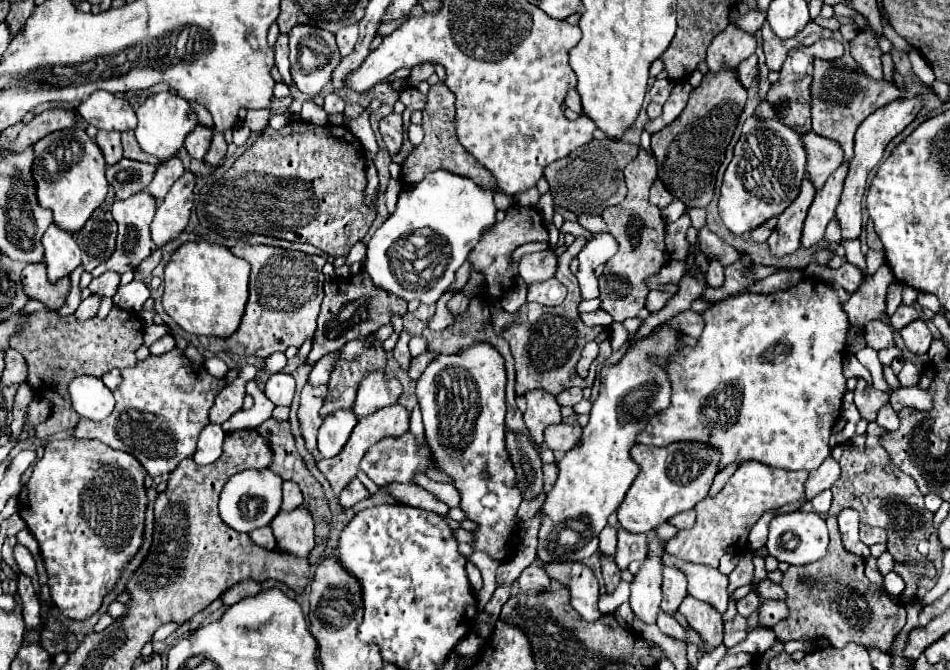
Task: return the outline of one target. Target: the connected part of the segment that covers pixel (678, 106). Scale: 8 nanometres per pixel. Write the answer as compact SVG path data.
M687 82L675 84L669 100L663 104L663 114L661 114L659 118L655 118L655 120L649 120L647 126L645 126L645 130L647 130L649 134L655 134L655 132L659 132L661 128L665 128L667 124L671 124L671 122L683 112L683 108L687 106L687 96L689 96L689 92L691 92L691 86L689 86Z

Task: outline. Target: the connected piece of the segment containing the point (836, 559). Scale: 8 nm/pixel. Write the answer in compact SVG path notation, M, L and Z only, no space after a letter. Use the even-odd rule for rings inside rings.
M827 516L829 546L827 556L805 566L789 566L783 572L781 586L787 592L789 618L781 620L773 632L779 640L817 640L827 638L833 648L843 648L849 642L887 650L895 636L905 626L905 608L895 604L887 594L865 576L865 560L843 548L837 518Z

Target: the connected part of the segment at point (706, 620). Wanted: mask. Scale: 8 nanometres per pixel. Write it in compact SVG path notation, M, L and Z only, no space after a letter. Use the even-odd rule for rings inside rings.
M687 596L679 606L679 612L687 618L689 626L701 636L703 640L703 646L699 648L701 654L715 650L723 642L723 620L721 614L715 612L711 606Z

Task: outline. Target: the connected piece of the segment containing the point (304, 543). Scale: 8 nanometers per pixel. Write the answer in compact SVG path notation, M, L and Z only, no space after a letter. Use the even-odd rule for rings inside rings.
M301 504L291 512L279 512L273 522L271 530L275 534L277 546L291 552L293 556L307 558L311 548L315 546L313 536L313 518L309 510Z

